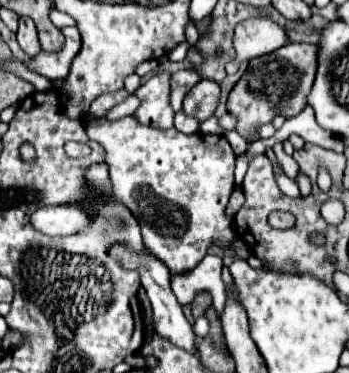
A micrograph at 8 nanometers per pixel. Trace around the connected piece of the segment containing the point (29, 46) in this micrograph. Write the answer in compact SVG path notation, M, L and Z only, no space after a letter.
M19 17L19 29L17 29L17 41L21 45L21 49L29 55L37 55L39 49L39 41L37 41L37 25L31 17Z

